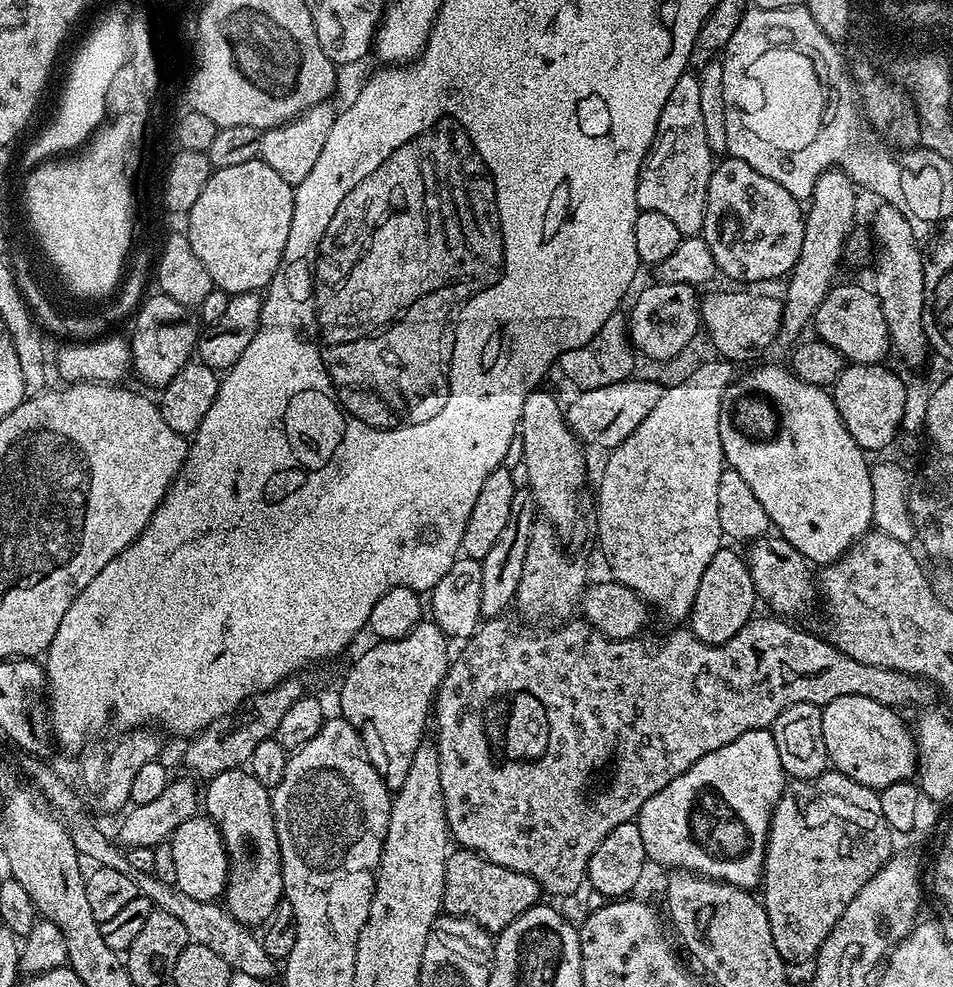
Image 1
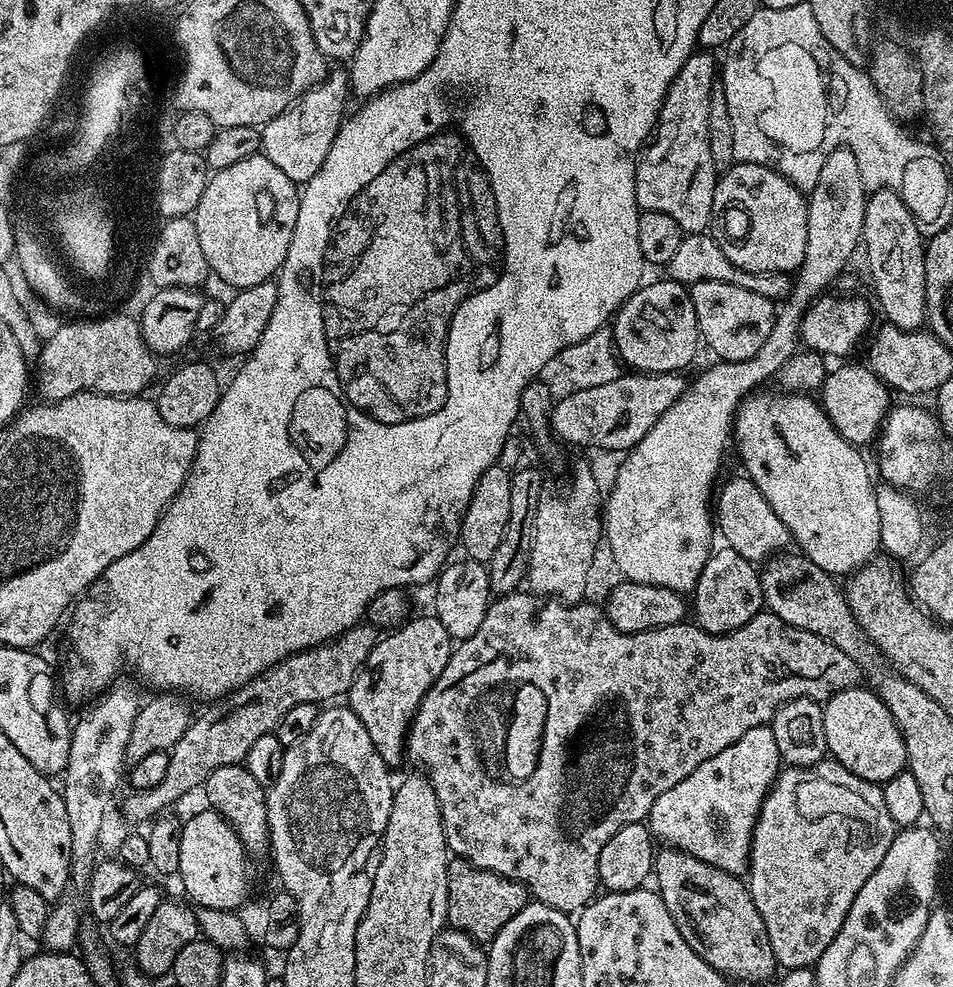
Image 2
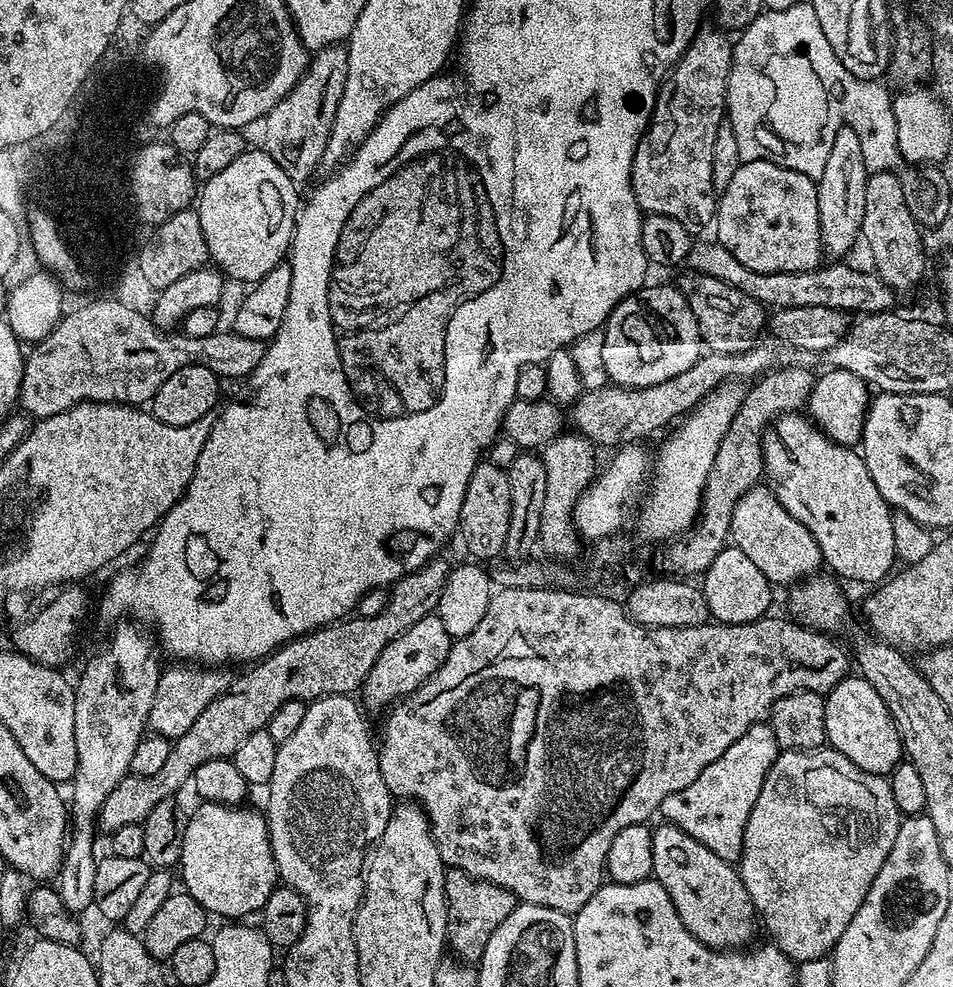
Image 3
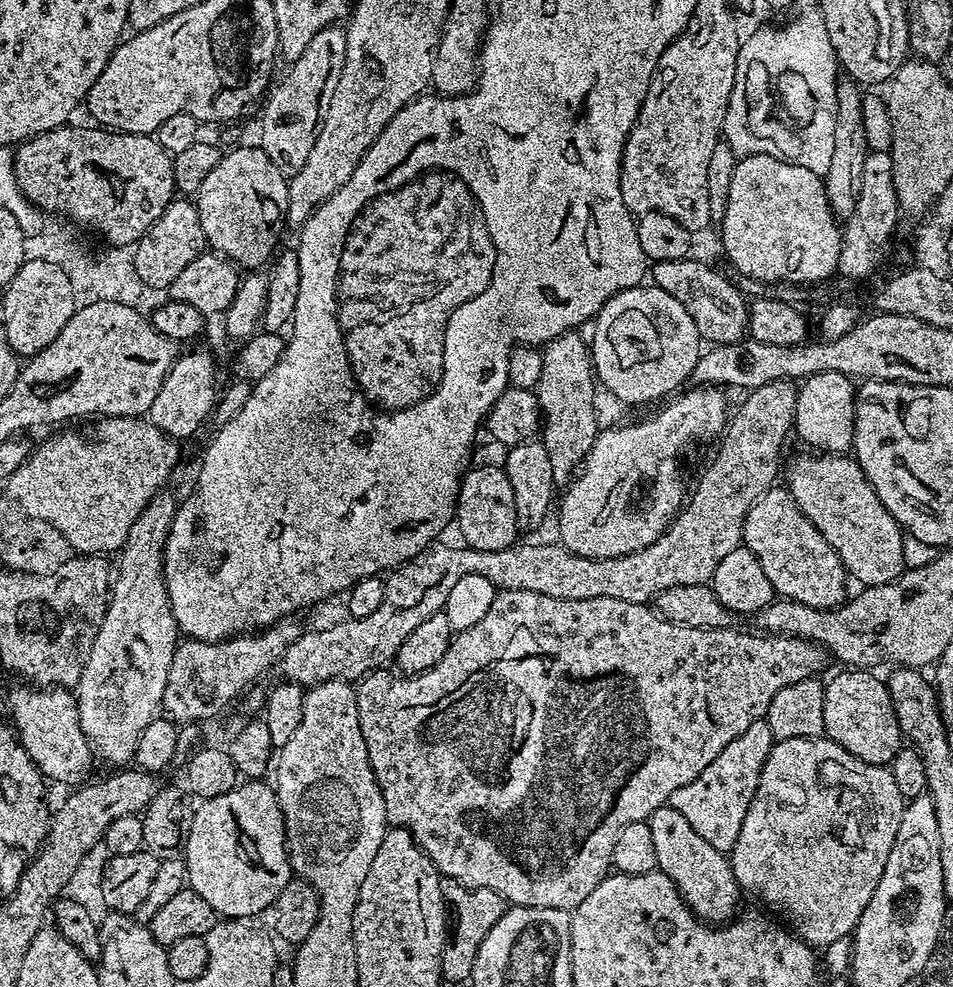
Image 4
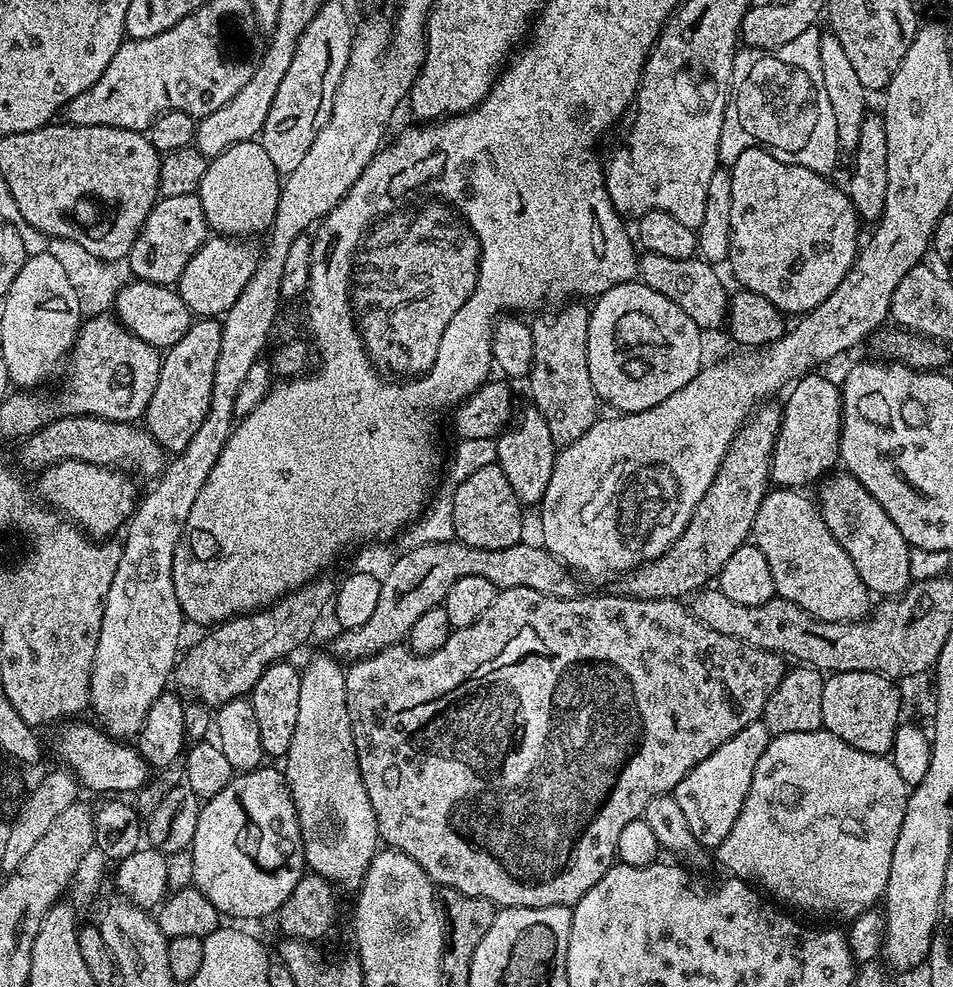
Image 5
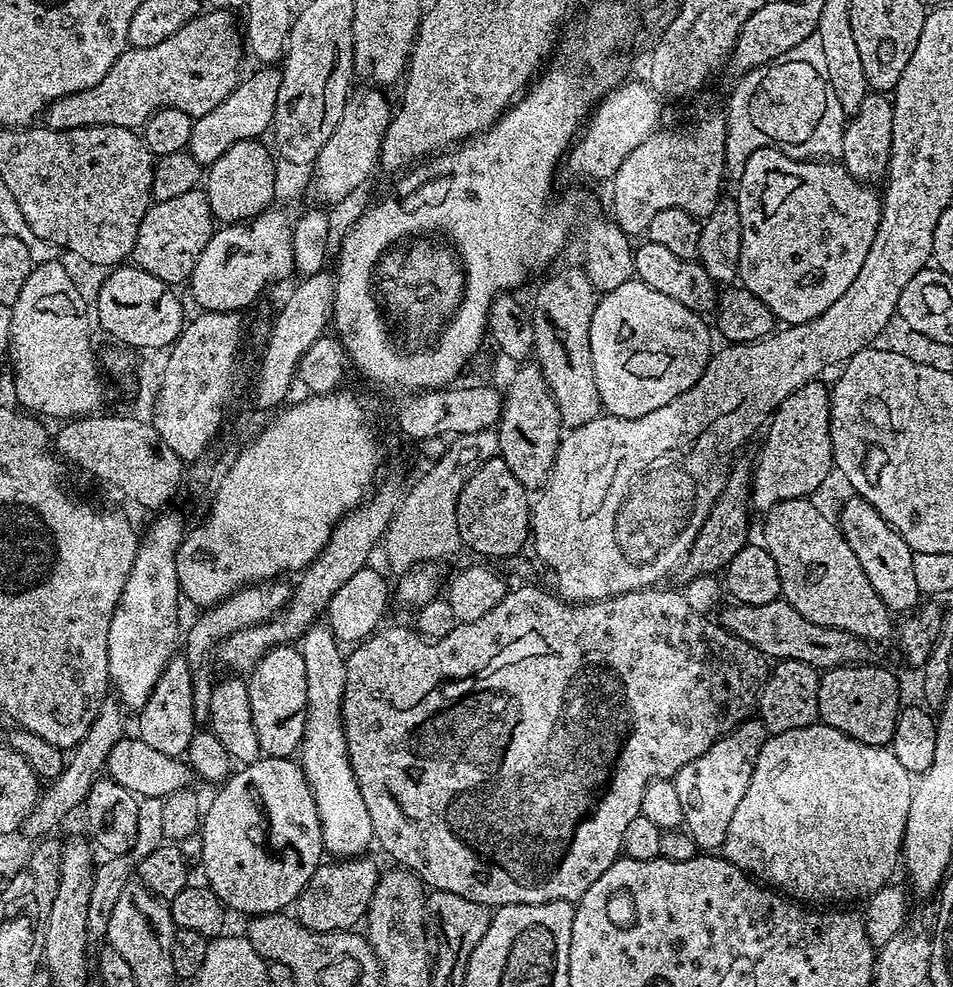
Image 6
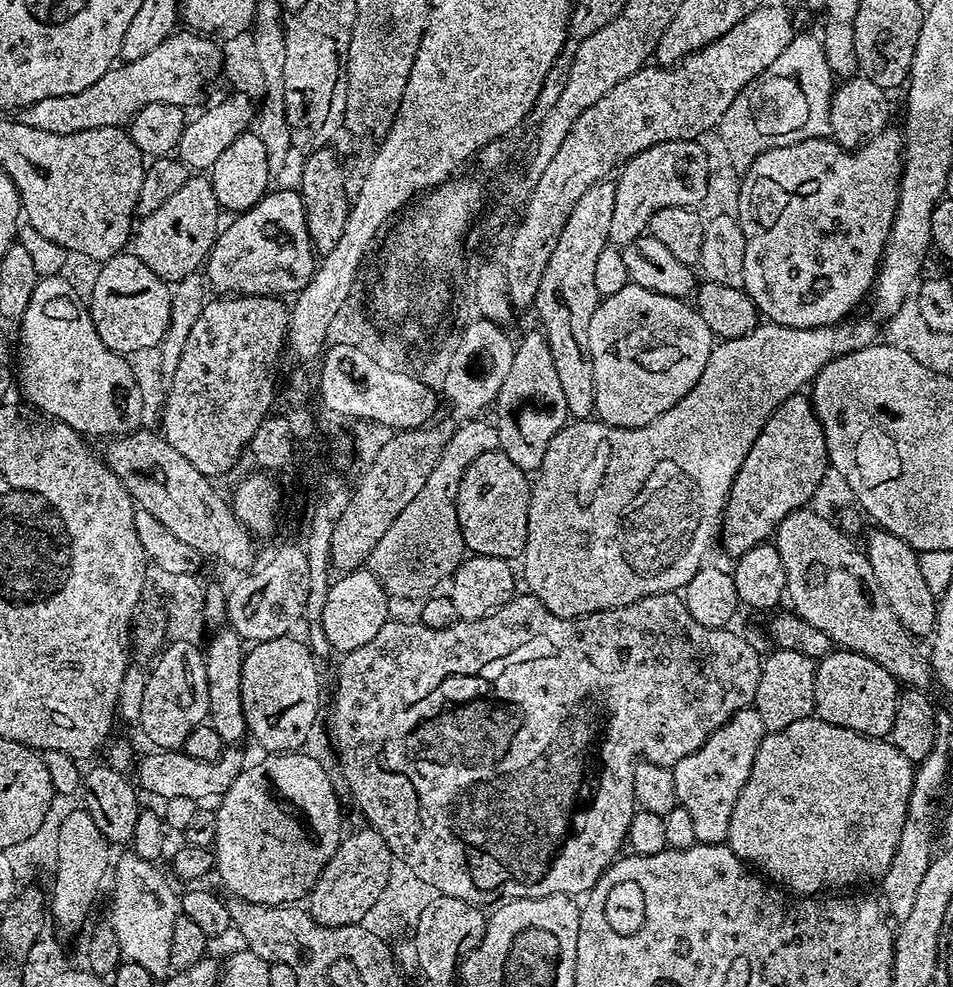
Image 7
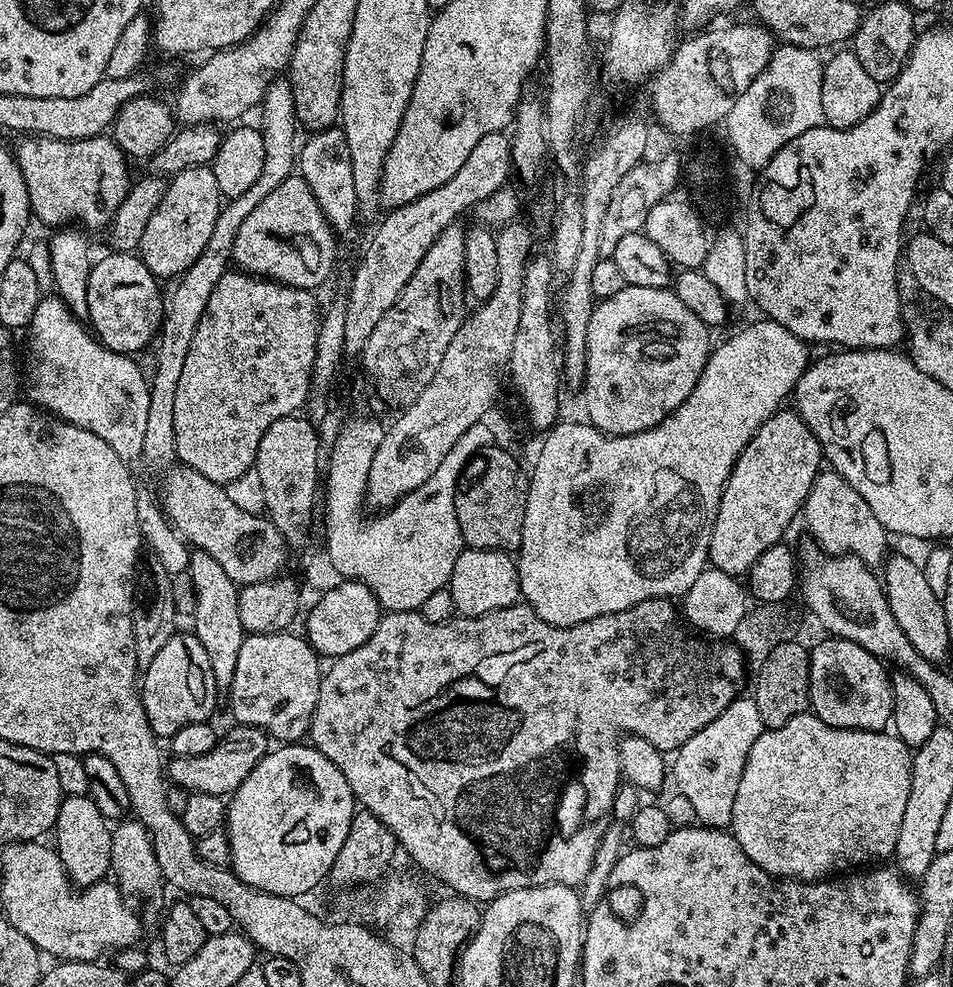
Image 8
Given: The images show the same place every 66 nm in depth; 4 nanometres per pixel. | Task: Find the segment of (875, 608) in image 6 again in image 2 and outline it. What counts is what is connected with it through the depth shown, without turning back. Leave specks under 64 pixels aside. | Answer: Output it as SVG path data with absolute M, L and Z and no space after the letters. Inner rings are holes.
M739 475L719 487L714 506L716 524L719 533L721 530L725 538L723 541L727 547L742 554L747 560L762 562L773 554L785 551L785 547L791 545L792 537L789 528L778 518L778 514L766 501L757 484L747 475Z

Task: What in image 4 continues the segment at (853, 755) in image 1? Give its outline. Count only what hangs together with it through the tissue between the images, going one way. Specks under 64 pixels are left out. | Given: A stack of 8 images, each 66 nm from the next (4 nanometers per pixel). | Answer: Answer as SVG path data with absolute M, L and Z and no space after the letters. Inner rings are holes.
M840 670L832 681L824 684L824 709L822 710L822 718L824 719L824 731L827 739L838 742L838 746L842 746L842 750L846 750L850 754L854 754L854 758L858 758L867 764L891 765L892 759L901 750L902 737L900 727L898 726L898 718L894 714L894 706L892 699L888 693L887 683L883 679L880 680L868 670Z

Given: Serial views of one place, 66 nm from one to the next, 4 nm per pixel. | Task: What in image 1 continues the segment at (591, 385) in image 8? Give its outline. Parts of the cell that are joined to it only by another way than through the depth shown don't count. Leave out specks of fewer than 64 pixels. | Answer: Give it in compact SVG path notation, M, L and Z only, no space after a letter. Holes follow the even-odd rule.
M652 282L652 285L637 298L632 304L632 312L627 313L628 337L631 340L632 347L642 357L649 356L652 360L672 360L675 356L680 356L688 348L688 343L699 333L702 328L700 319L700 300L698 299L697 289L694 288L684 296L684 292L668 292L664 296L664 284Z

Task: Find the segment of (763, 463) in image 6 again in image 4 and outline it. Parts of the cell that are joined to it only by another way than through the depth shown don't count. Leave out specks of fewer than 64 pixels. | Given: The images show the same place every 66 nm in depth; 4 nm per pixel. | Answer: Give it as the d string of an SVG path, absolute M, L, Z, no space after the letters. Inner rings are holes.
M823 372L822 374L814 374L813 376L807 377L797 387L796 390L796 419L794 421L794 432L795 435L800 435L800 440L804 444L809 444L809 449L815 450L820 454L844 454L851 449L852 443L854 442L854 418L856 417L856 389L857 385L854 383L853 377L847 376L846 374L838 374L837 372Z

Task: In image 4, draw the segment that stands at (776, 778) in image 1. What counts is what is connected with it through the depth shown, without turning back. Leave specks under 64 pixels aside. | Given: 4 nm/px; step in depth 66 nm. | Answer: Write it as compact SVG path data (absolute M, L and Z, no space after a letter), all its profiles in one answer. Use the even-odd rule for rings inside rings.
M767 719L754 722L747 730L742 730L694 782L682 786L682 790L674 790L670 794L668 804L714 846L714 850L731 853L734 842L738 842L738 830L742 830L742 818L746 818L746 810L750 810L750 802L758 790L758 778L762 778L762 766L766 766L766 758L770 754L774 741L770 734Z

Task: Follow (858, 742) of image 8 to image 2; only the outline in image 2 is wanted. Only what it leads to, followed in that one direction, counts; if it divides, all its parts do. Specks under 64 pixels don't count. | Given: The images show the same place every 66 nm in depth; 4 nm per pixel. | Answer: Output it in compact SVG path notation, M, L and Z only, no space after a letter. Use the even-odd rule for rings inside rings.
M825 758L808 768L788 766L781 771L776 781L772 783L772 788L768 791L768 796L762 802L760 812L756 816L756 825L752 831L752 854L748 859L746 873L746 883L754 898L754 906L758 906L758 914L762 914L762 922L766 922L770 950L774 950L774 958L781 969L812 968L822 958L822 954L826 954L826 946L830 946L830 942L834 942L834 934L842 930L842 922L846 922L846 914L850 906L854 906L854 898L858 898L858 890L866 886L870 874L874 874L874 870L878 870L878 865L882 863L882 858L886 858L886 850L890 850L890 842L897 831L894 818L890 818L890 810L886 810L886 798L882 798L881 785L866 782L858 778L858 774L850 774L850 770L846 770L846 766L842 766L837 760Z

